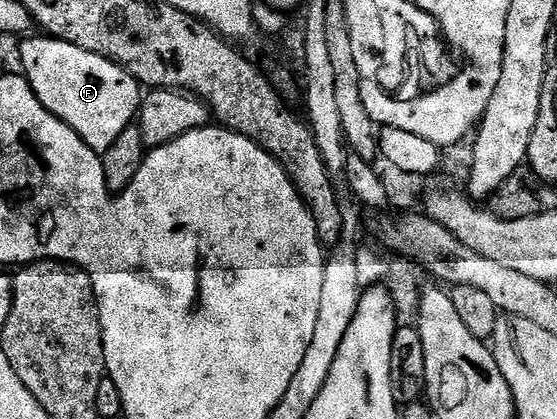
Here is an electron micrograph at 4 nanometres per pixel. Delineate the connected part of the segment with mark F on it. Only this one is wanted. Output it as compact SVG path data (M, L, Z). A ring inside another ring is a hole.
M30 35L18 49L21 72L32 87L36 99L44 103L56 119L68 123L85 145L96 154L104 154L126 128L135 124L138 106L144 96L143 86L116 63L84 51L67 41L49 35Z

